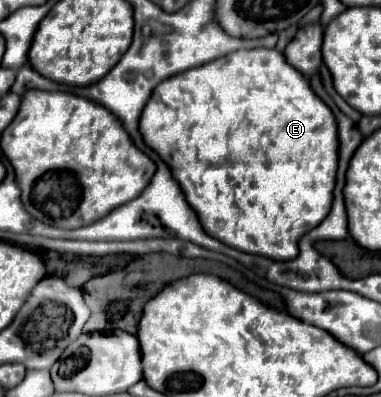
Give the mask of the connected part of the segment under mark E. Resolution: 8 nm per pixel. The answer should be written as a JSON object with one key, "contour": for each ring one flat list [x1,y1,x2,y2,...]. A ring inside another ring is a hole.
{"contour":[[253,48,253,50,237,50,203,66,191,68,183,74,175,74,163,80,153,96,149,98,139,124,147,146,151,146,171,168,175,180,181,184,187,202,197,212,199,222,213,238,219,238,231,248,241,252,267,256,271,260,291,260,299,254,299,238,307,234,307,230,319,226,323,218,329,214,333,204,333,190,337,180,337,162,339,162,339,136,337,136,337,120,331,108,311,90,309,80,303,78,293,66,287,66,287,60,275,48]]}

